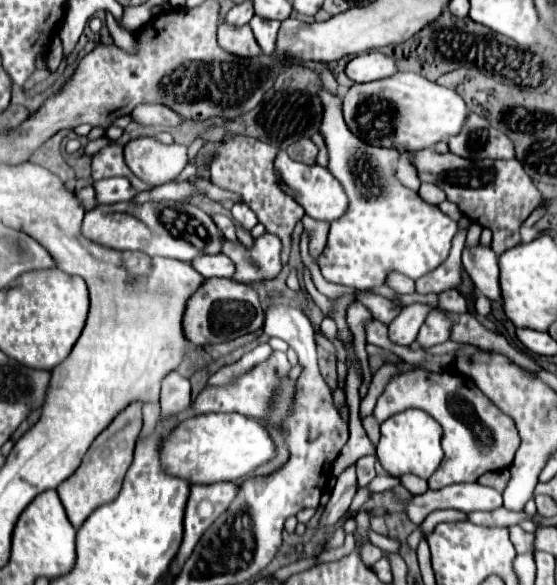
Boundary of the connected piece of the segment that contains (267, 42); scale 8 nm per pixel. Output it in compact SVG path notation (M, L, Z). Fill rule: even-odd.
M254 17L250 21L250 27L252 27L252 33L254 33L258 45L262 47L262 51L266 55L272 55L276 51L276 33L278 33L280 23L278 21L266 21L262 17Z

